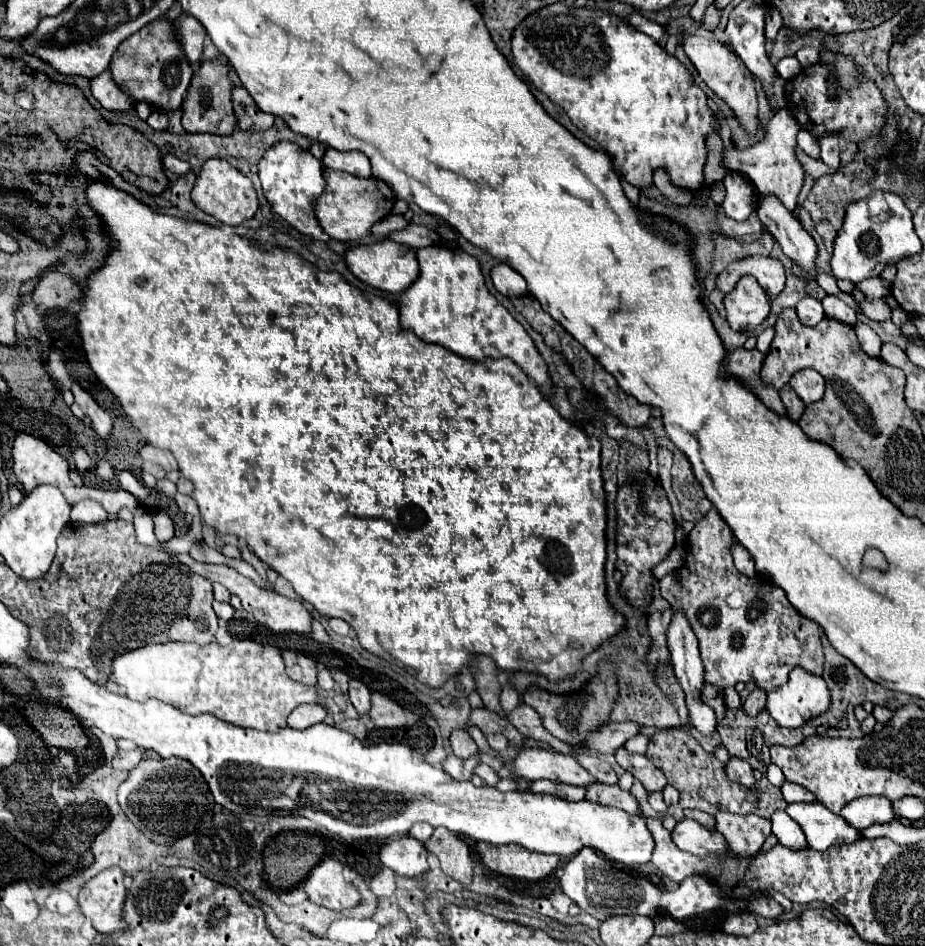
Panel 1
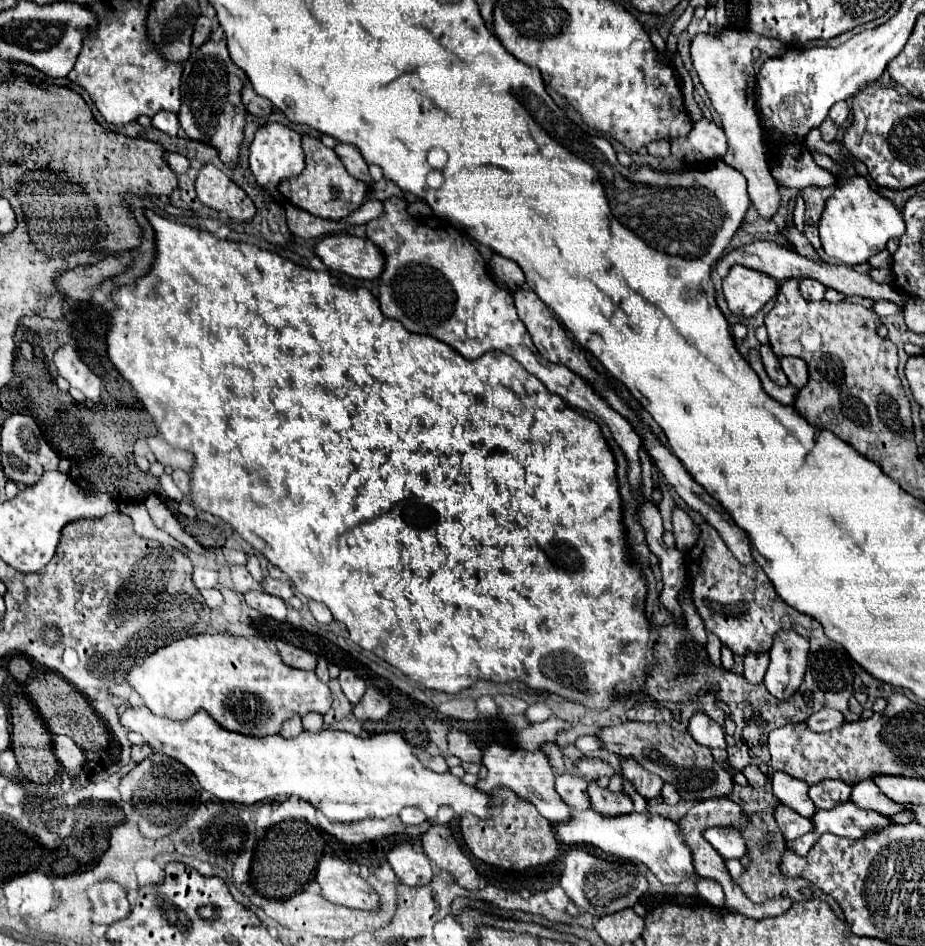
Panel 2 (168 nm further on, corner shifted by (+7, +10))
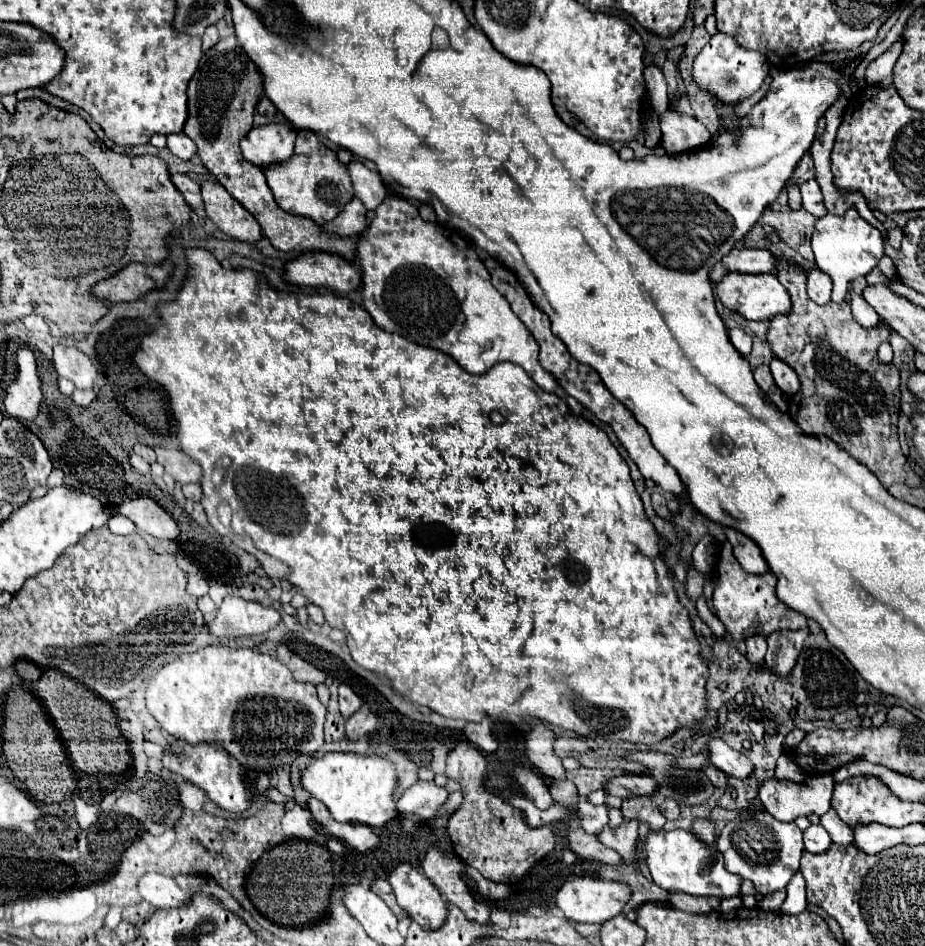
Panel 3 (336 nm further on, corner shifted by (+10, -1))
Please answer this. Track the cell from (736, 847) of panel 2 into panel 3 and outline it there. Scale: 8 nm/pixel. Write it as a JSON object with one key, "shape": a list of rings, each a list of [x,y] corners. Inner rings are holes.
{"shape":[[[753,811],[745,819],[729,821],[717,837],[717,849],[725,859],[725,869],[743,879],[751,879],[759,895],[769,895],[787,887],[793,871],[799,869],[803,853],[803,833],[795,823],[781,823],[769,813]]]}

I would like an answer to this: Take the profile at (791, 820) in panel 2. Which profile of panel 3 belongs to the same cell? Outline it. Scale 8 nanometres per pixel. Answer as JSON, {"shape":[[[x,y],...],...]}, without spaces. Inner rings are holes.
{"shape":[[[809,825],[805,831],[803,831],[803,843],[805,843],[805,849],[811,851],[811,853],[821,853],[829,847],[831,839],[827,835],[827,831],[821,827],[821,825]]]}

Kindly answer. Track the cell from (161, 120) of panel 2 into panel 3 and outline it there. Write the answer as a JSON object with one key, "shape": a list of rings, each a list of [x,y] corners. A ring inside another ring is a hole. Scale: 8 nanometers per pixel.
{"shape":[[[171,133],[171,135],[167,135],[167,147],[171,149],[173,155],[177,155],[179,159],[185,159],[185,161],[195,155],[193,141],[189,137],[185,137],[183,133]]]}

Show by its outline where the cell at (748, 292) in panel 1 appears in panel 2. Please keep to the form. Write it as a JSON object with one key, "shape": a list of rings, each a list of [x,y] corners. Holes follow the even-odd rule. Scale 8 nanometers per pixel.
{"shape":[[[732,266],[728,276],[722,280],[728,308],[736,316],[754,316],[776,296],[778,284],[776,278],[744,266]]]}

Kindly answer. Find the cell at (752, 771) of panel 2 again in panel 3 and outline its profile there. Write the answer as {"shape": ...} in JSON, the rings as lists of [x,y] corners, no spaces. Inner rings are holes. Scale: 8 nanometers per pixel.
{"shape":[[[829,773],[823,775],[813,775],[813,779],[807,777],[807,785],[797,785],[791,781],[777,781],[777,779],[767,779],[759,785],[759,799],[767,807],[767,811],[779,819],[779,821],[795,821],[801,815],[817,813],[825,815],[831,807],[831,795],[833,795],[833,777]]]}

